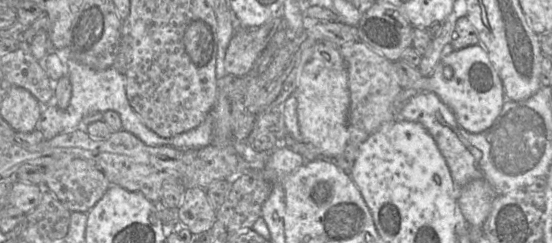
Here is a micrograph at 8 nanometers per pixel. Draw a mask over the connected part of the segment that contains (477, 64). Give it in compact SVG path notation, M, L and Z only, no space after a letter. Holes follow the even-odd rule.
M481 44L453 50L442 56L429 77L423 77L411 85L417 91L434 92L454 113L458 124L470 133L481 133L490 128L499 116L507 99L502 80L488 53ZM450 66L453 76L447 79L443 68Z

